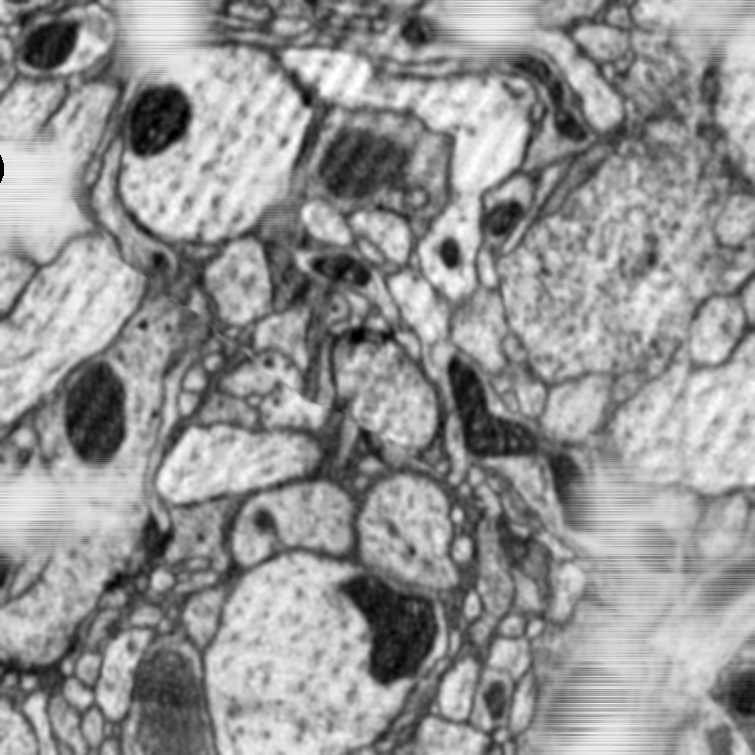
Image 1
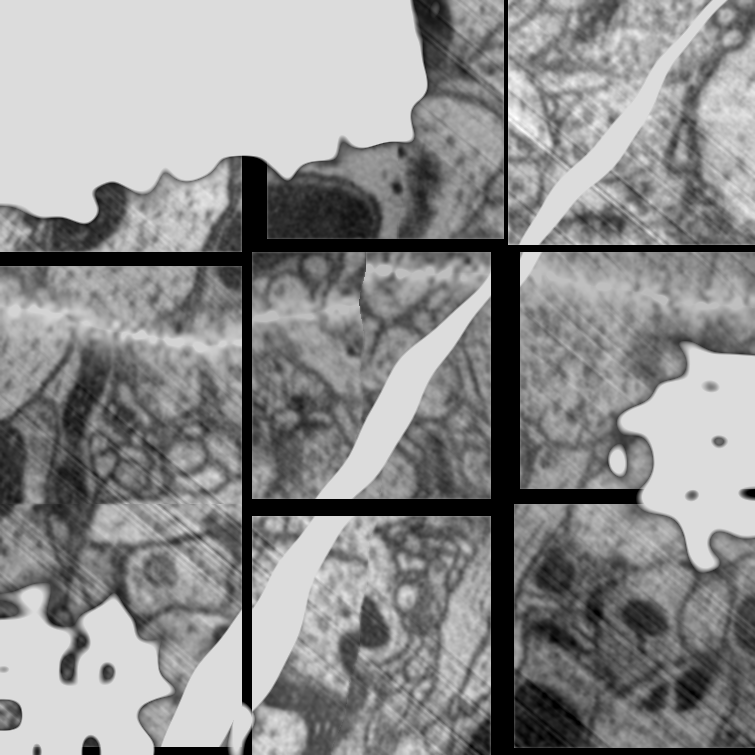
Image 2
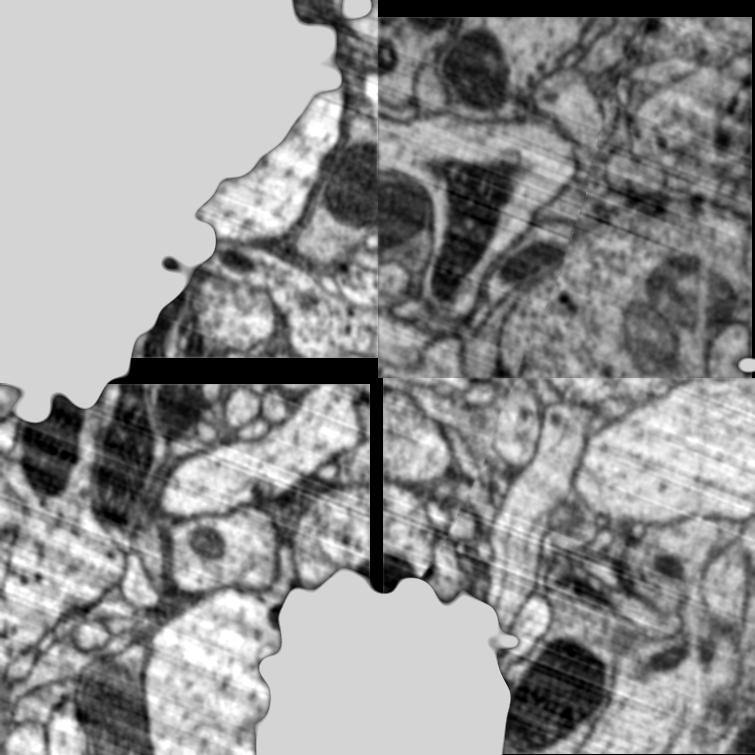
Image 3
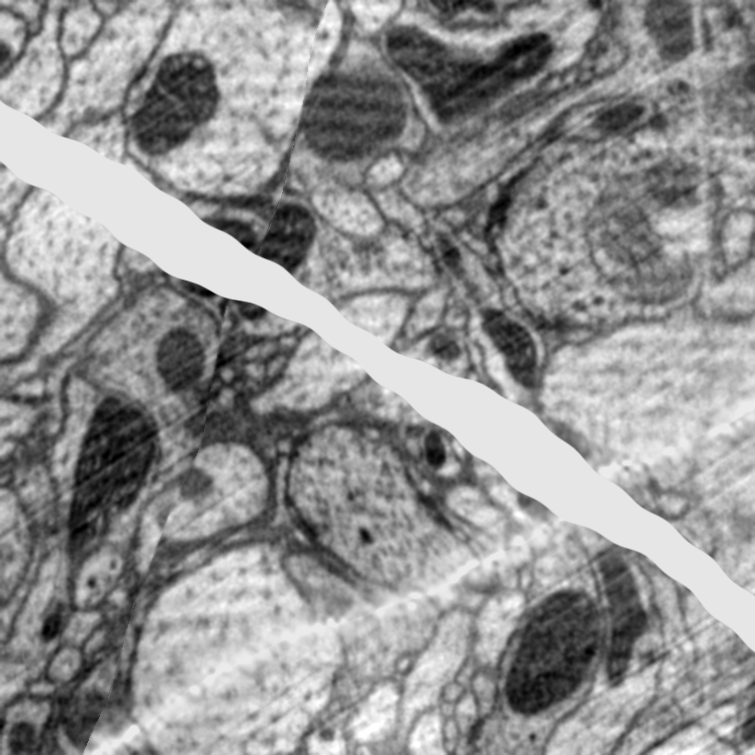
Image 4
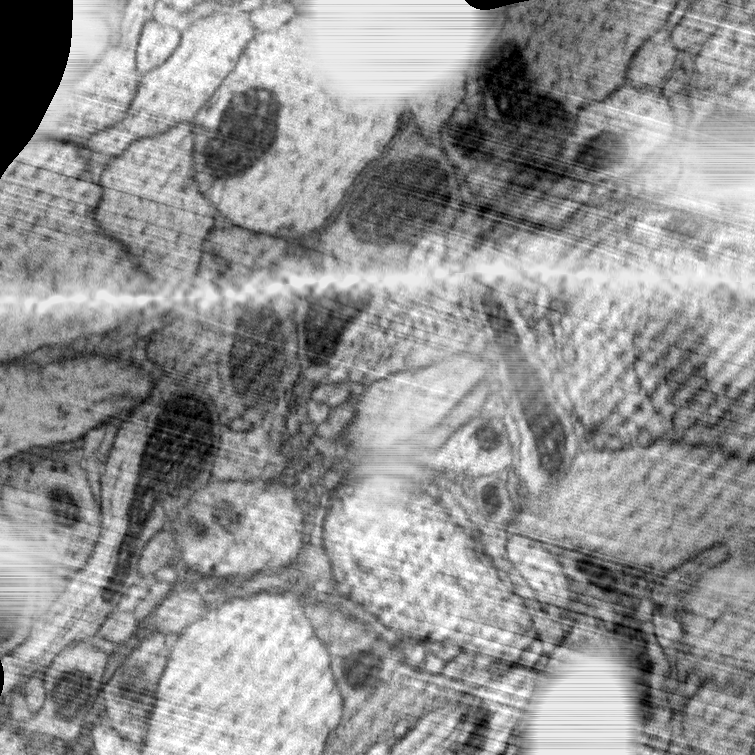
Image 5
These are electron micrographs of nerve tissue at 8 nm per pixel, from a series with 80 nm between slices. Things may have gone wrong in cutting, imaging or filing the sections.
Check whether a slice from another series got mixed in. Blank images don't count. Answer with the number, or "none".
none

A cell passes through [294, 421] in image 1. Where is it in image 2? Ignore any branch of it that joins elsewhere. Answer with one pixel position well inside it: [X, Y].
[213, 476]

